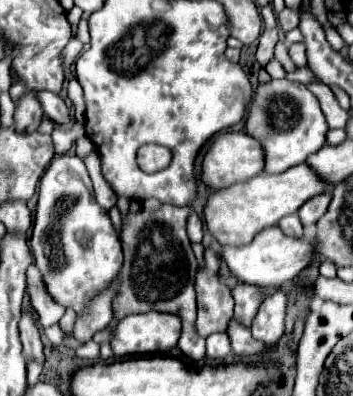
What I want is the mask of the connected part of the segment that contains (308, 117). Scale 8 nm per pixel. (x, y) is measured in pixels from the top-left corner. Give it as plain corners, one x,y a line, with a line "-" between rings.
286,78
260,82
254,98
248,106
248,118
244,122
244,132
262,144
266,152
264,174
278,174
292,166
302,164
310,154
326,142
326,120
320,110
318,98
300,82

